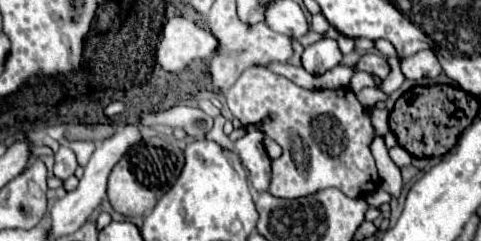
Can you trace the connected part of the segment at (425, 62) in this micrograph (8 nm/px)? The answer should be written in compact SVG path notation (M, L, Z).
M419 50L417 54L401 60L401 72L409 80L437 78L441 74L441 66L437 62L437 56L431 50Z

